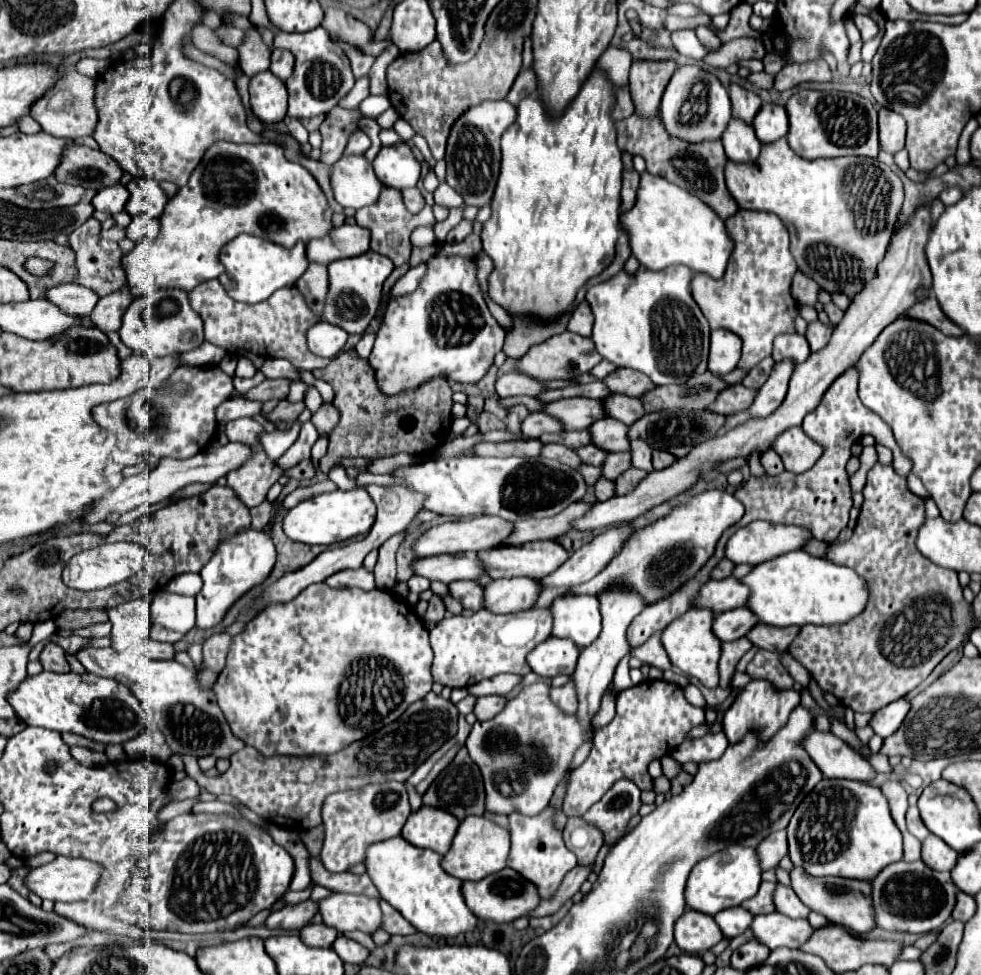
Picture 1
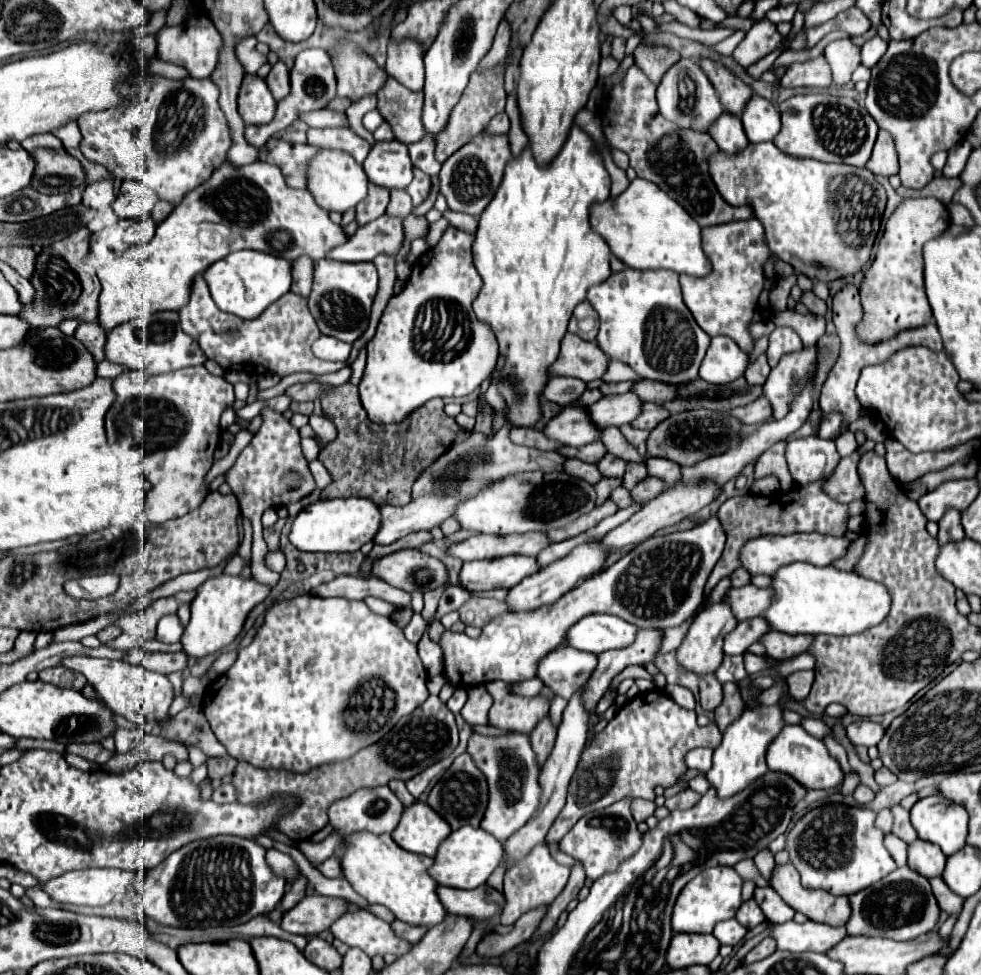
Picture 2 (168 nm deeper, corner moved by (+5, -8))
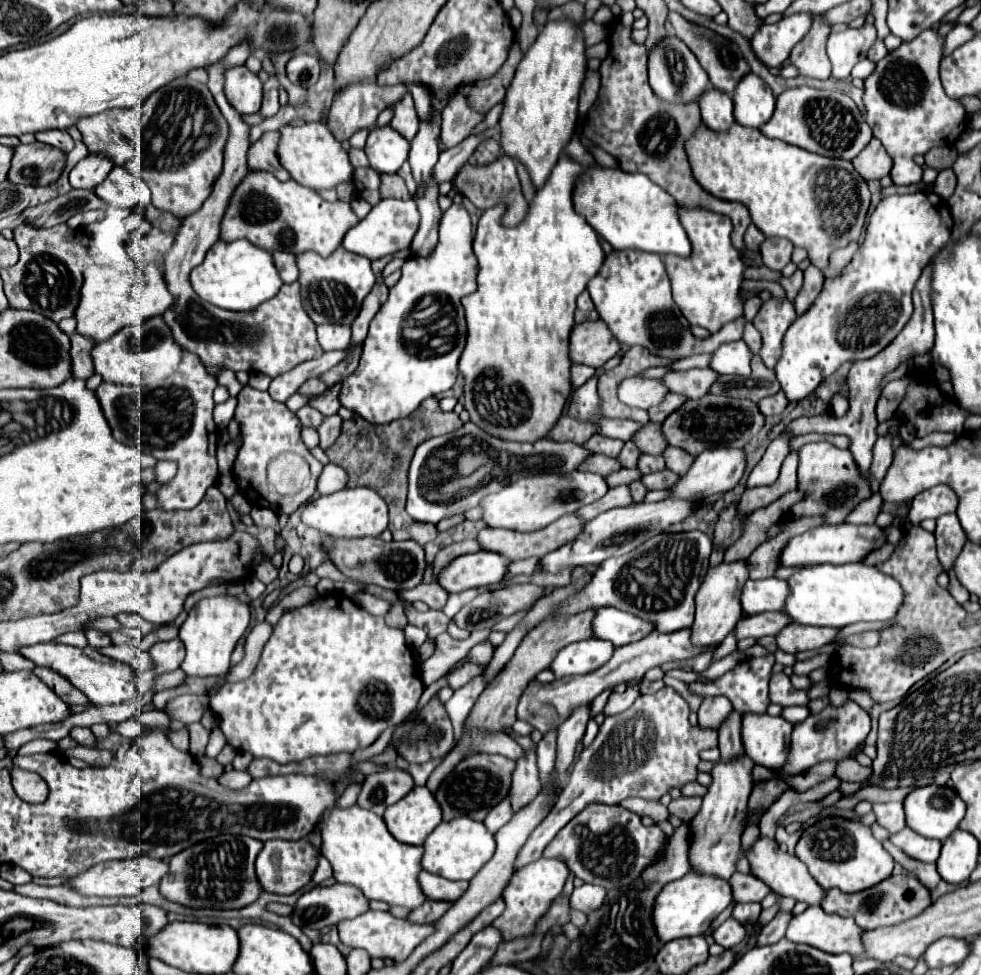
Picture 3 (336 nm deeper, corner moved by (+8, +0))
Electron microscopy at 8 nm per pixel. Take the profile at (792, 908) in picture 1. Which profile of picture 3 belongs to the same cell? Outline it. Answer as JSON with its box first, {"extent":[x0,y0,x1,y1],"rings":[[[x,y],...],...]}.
{"extent":[729,873,771,903],"rings":[[[733,873],[729,881],[735,903],[759,903],[771,891],[763,881],[757,881],[757,877],[745,873]]]}

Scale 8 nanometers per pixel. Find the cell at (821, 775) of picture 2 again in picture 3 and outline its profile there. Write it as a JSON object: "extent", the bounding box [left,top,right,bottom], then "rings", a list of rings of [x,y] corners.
{"extent":[743,713,793,769],"rings":[[[747,713],[743,715],[743,745],[745,753],[763,767],[777,769],[783,767],[787,761],[789,751],[789,737],[791,737],[793,725],[787,723],[783,717],[771,717],[767,713],[755,715]]]}

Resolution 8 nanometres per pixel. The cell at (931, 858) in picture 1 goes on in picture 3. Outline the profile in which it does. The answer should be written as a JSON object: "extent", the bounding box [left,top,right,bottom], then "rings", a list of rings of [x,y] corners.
{"extent":[889,827,941,863],"rings":[[[905,827],[903,831],[891,835],[889,841],[891,841],[893,845],[897,845],[899,849],[903,849],[909,857],[919,859],[919,861],[923,861],[923,863],[935,863],[935,861],[939,859],[941,843],[935,841],[935,839],[921,837],[919,833],[911,831],[909,827]]]}

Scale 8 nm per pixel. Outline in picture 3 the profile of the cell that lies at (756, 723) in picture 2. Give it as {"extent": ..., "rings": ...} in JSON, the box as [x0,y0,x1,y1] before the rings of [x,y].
{"extent":[689,755,753,879],"rings":[[[743,755],[737,761],[729,761],[729,763],[721,763],[717,761],[717,765],[711,771],[713,783],[709,787],[709,793],[703,797],[703,805],[701,811],[697,813],[697,817],[693,821],[689,821],[691,831],[693,831],[693,843],[691,843],[691,865],[695,865],[695,873],[703,873],[703,875],[713,875],[713,877],[723,877],[729,879],[737,869],[737,861],[741,855],[741,835],[743,835],[743,821],[747,821],[747,799],[753,787],[753,777],[751,777],[751,769],[753,769],[753,761]]]}

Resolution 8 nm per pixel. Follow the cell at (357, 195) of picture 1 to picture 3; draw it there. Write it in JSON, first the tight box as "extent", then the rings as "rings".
{"extent":[279,123,353,189],"rings":[[[303,123],[299,127],[293,125],[285,125],[279,129],[279,163],[289,171],[289,175],[309,187],[309,189],[333,189],[343,181],[349,181],[353,177],[351,173],[351,163],[347,153],[343,151],[341,143],[335,141],[335,137],[331,135],[331,131],[327,129],[327,125],[323,123]]]}

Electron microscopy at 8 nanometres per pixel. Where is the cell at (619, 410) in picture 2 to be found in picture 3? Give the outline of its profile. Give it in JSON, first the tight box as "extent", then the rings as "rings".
{"extent":[619,375,669,409],"rings":[[[643,375],[629,377],[619,385],[619,399],[629,407],[649,409],[663,403],[663,397],[669,393],[663,379],[647,379]]]}

